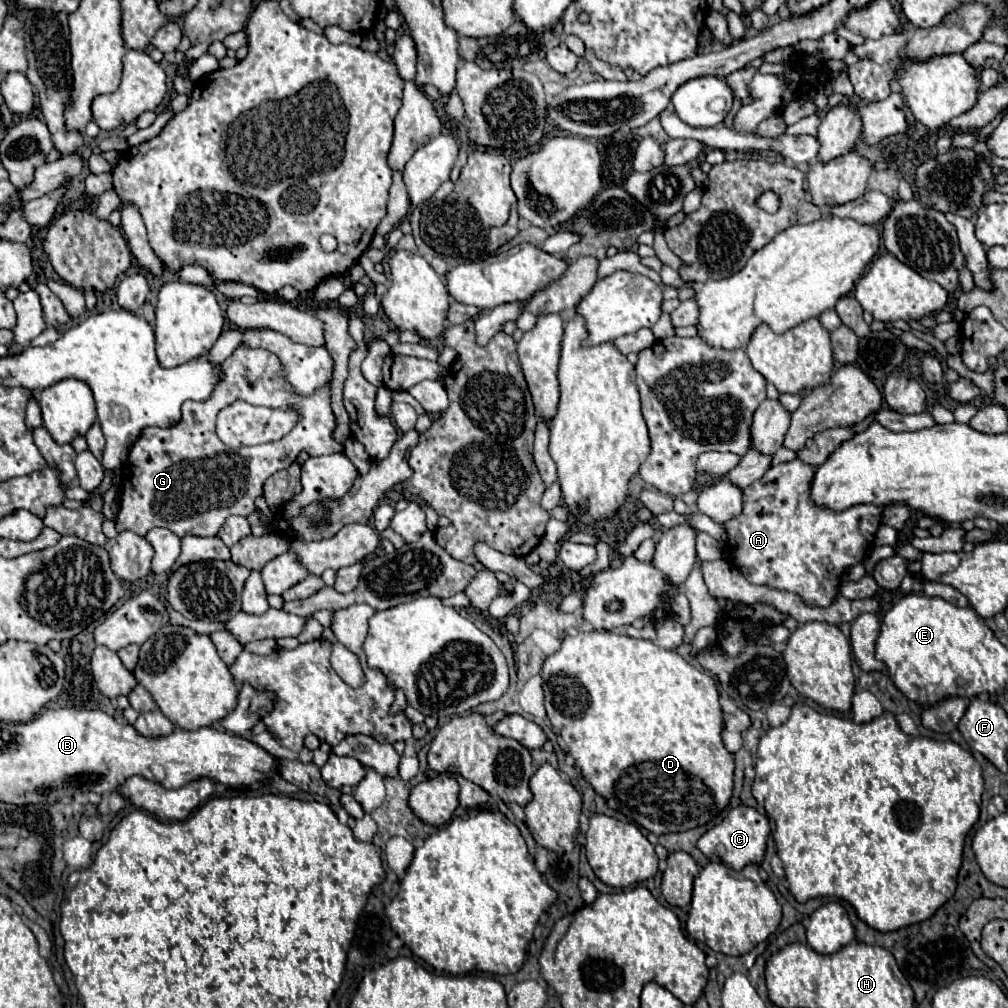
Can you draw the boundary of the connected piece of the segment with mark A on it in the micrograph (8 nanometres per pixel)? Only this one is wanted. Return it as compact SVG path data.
M802 460L776 464L762 480L758 480L758 484L744 488L744 510L740 516L728 520L736 522L736 530L732 530L732 526L726 528L730 544L736 544L736 568L746 568L746 580L794 592L808 604L830 606L838 594L844 572L850 566L860 564L872 550L884 508L858 504L834 512L814 504L810 498L814 472L816 466Z

